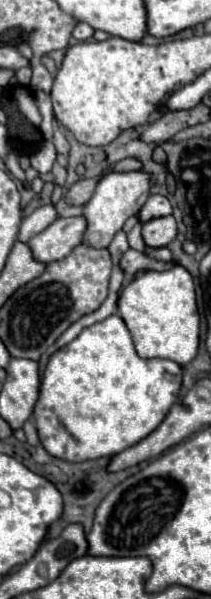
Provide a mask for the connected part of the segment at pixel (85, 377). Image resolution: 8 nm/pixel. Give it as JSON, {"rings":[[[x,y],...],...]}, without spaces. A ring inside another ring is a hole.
{"rings":[[[118,314],[108,316],[84,328],[72,342],[56,350],[46,364],[40,396],[32,418],[36,422],[38,438],[44,450],[68,462],[84,462],[102,456],[114,456],[158,428],[170,406],[178,400],[182,386],[182,368],[172,360],[144,360],[136,354],[130,332]]]}

